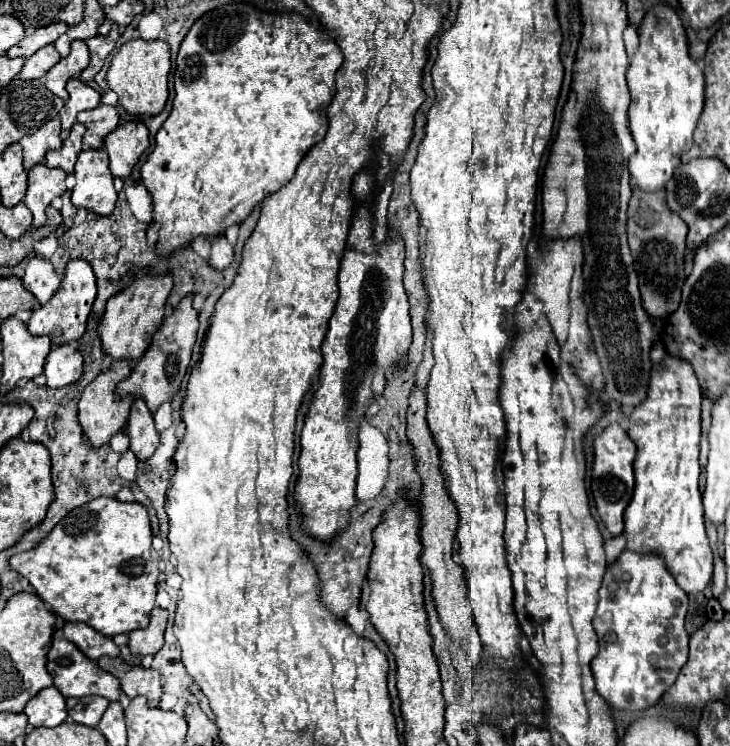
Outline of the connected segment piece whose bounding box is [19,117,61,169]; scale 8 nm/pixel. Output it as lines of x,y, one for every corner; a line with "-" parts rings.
59,119
47,121
37,133
29,137
21,137
19,145
23,147
23,167
31,169
33,165
41,163
45,153
51,149
61,147
61,123

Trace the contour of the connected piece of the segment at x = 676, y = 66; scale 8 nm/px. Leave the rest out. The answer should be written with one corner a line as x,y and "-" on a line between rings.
657,5
643,19
639,29
639,49
635,51
631,67
627,71
627,85
631,93
629,127
637,143
637,153
629,161
633,189
641,189
645,193
657,193
665,189
669,177
673,177
673,171
677,169
677,165
681,165
681,153
693,147
693,133
703,113
703,71
689,57
685,29
671,7

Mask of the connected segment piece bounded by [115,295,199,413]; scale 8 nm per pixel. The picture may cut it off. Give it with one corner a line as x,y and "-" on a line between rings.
193,295
183,297
179,301
179,305
173,309
173,313
163,319
163,323
157,327
157,333
153,335
149,349
135,363
129,379
125,379
117,385
117,389
115,389
117,397
125,397
125,395
141,397
141,399
145,399
147,407
155,413
155,409
161,403
171,401
171,397
179,391
179,387
185,379
189,361
191,361
191,349
193,349
193,343
197,337
197,327
199,327
199,321
197,321
199,313
193,309
191,301
193,301

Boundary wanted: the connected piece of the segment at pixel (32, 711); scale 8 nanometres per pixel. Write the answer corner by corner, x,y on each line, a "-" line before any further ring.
47,687
25,705
23,713
33,727
57,727
67,719
65,697
55,687

